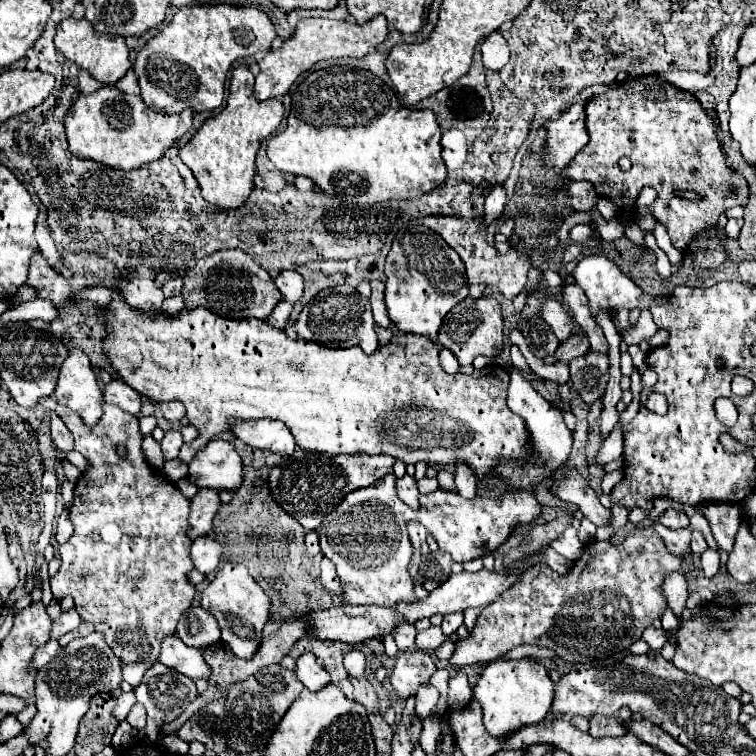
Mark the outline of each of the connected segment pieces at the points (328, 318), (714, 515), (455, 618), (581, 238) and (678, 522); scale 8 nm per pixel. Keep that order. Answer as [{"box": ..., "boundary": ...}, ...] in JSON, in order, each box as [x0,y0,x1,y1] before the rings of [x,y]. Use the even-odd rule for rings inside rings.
[{"box":[296,284,378,354],"boundary":[[[340,284],[334,288],[320,290],[300,312],[296,332],[304,340],[326,344],[332,348],[350,348],[360,346],[366,354],[372,354],[378,348],[378,338],[374,332],[374,318],[370,312],[370,302],[366,296],[356,292],[356,288]]]},{"box":[698,502,740,552],"boundary":[[[704,502],[698,506],[698,510],[710,522],[710,528],[718,546],[724,552],[730,552],[734,544],[734,536],[738,532],[738,524],[740,524],[740,506],[726,504],[726,502]]]},{"box":[442,612,464,634],"boundary":[[[462,612],[446,614],[446,616],[444,616],[444,622],[442,622],[442,632],[444,632],[444,634],[456,632],[456,630],[462,626],[462,620],[464,620],[464,614],[462,614]]]},{"box":[570,224,592,244],"boundary":[[[578,224],[578,226],[574,226],[570,230],[570,240],[576,242],[576,244],[586,242],[590,236],[592,236],[592,228],[590,226],[584,226],[584,224]]]},{"box":[658,508,688,530],"boundary":[[[668,508],[664,514],[660,514],[658,518],[660,524],[676,530],[676,528],[686,528],[688,526],[688,516],[682,512],[682,510],[674,510],[674,508]]]}]

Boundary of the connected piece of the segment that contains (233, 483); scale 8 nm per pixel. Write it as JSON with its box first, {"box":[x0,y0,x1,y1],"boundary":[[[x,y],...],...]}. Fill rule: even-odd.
{"box":[188,438,242,490],"boundary":[[[214,438],[190,462],[188,480],[198,488],[236,490],[242,482],[242,460],[232,442]]]}

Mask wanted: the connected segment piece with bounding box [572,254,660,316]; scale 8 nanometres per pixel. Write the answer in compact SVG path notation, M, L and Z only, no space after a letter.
M592 254L592 256L586 256L578 262L578 266L574 268L572 272L576 284L586 292L588 300L590 300L590 312L596 316L598 308L618 308L618 306L624 306L628 310L632 308L650 308L652 302L658 302L660 296L652 296L652 294L646 294L644 290L640 290L630 278L624 276L624 272L612 262L608 260L606 256L600 256L600 254Z

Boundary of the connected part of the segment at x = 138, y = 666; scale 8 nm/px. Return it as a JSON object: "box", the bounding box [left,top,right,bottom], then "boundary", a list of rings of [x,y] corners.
{"box":[124,662,152,686],"boundary":[[[132,662],[132,664],[124,664],[124,680],[130,684],[130,686],[138,686],[144,672],[150,668],[152,664],[148,662]]]}

